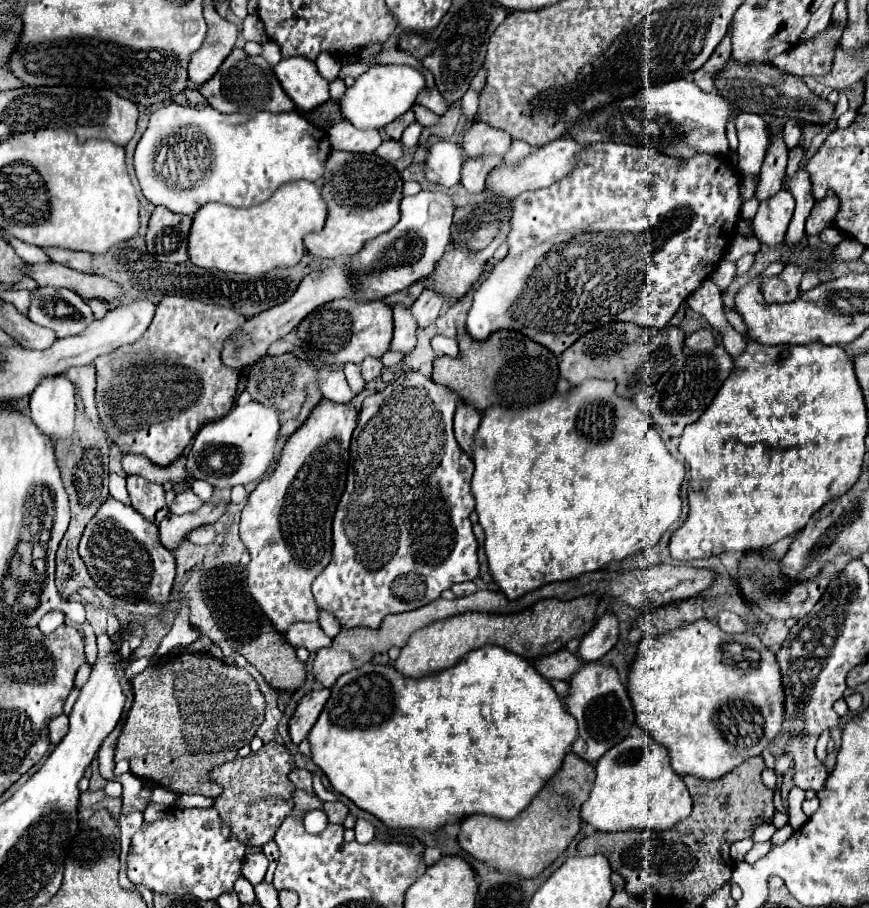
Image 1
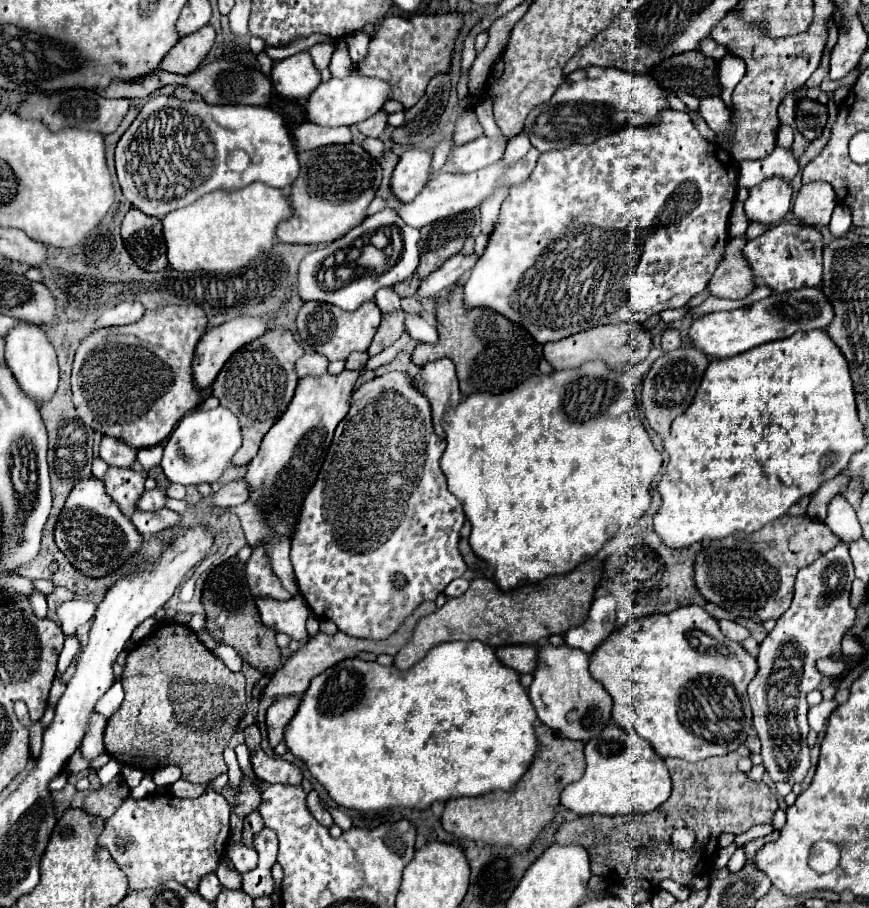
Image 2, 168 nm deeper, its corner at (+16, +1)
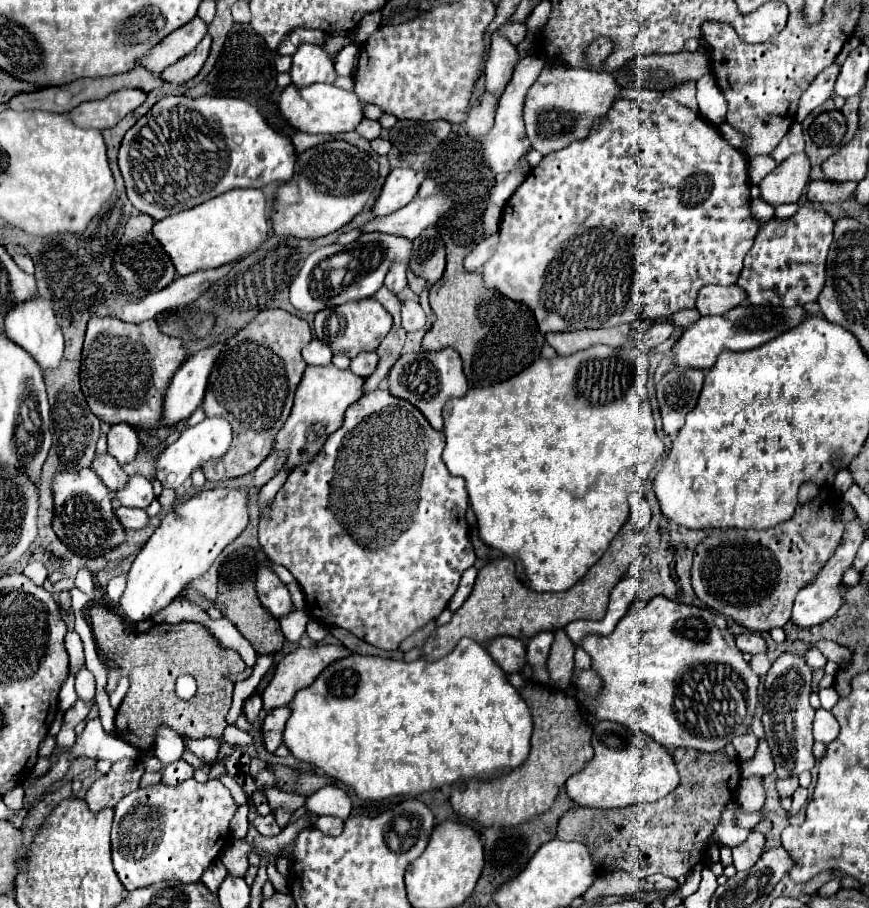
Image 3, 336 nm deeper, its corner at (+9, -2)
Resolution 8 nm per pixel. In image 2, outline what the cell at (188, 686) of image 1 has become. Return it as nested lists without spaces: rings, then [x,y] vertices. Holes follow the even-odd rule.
[[[160,622],[148,634],[148,638],[144,638],[136,648],[128,652],[122,686],[124,702],[108,720],[104,732],[104,746],[110,756],[144,770],[154,770],[168,762],[178,762],[182,778],[194,784],[214,780],[228,770],[222,752],[236,732],[240,718],[244,716],[246,680],[242,672],[230,672],[228,666],[198,640],[196,632],[192,632],[184,624]]]

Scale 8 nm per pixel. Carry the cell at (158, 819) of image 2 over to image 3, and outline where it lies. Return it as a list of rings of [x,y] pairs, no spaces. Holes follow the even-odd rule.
[[[187,779],[177,787],[163,783],[137,789],[115,807],[111,847],[113,867],[127,891],[149,887],[161,881],[197,883],[201,875],[231,843],[229,823],[237,811],[229,789],[213,779],[197,783]]]

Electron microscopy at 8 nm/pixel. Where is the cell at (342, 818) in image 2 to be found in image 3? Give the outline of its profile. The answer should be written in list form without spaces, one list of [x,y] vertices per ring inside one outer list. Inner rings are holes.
[[[327,785],[323,789],[319,789],[317,793],[313,793],[307,803],[305,803],[307,811],[317,813],[317,815],[333,815],[339,819],[347,819],[351,815],[351,799],[347,795],[347,791]]]

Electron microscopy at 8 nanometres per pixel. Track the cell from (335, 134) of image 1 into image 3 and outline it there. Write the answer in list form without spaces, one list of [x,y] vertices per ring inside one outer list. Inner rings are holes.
[[[297,131],[293,135],[293,143],[295,143],[295,151],[297,153],[303,153],[319,143],[325,143],[325,141],[331,141],[333,137],[331,135],[311,135],[311,133],[303,133],[303,131]]]

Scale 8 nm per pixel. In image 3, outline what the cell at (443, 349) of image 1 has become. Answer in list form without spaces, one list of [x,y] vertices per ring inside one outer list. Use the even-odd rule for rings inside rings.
[[[405,301],[401,305],[401,319],[403,319],[403,329],[407,333],[419,331],[419,329],[423,329],[427,325],[427,317],[425,317],[421,305],[415,303],[415,301]]]

